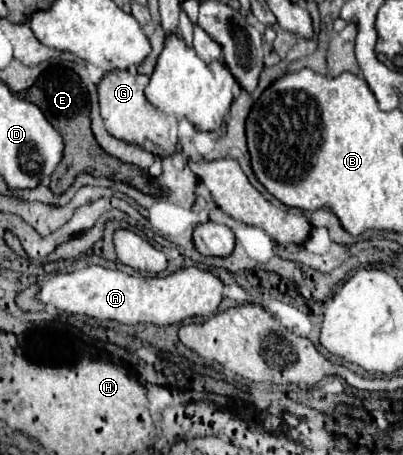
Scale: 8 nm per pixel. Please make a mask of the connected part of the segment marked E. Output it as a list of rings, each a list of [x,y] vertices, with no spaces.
[[[48,66],[40,74],[36,84],[24,92],[24,98],[28,102],[34,102],[46,114],[46,120],[64,138],[64,158],[50,178],[50,190],[56,196],[64,194],[74,184],[76,176],[82,172],[92,174],[92,176],[104,176],[104,178],[110,178],[112,182],[124,182],[124,184],[128,184],[128,186],[132,186],[144,194],[156,196],[156,198],[160,196],[160,190],[154,190],[152,178],[146,172],[142,172],[138,166],[124,164],[124,162],[108,156],[98,146],[98,142],[94,140],[94,134],[90,130],[90,98],[88,98],[86,86],[82,84],[82,80],[76,76],[74,70],[70,70],[66,66]]]

